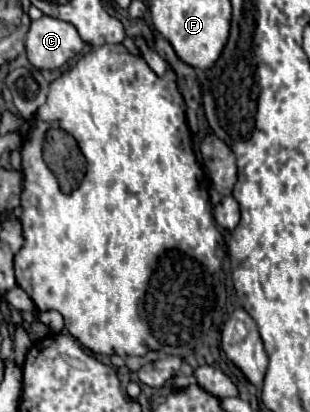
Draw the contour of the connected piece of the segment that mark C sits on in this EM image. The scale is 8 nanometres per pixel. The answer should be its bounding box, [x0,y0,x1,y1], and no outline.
[25,16,83,70]

